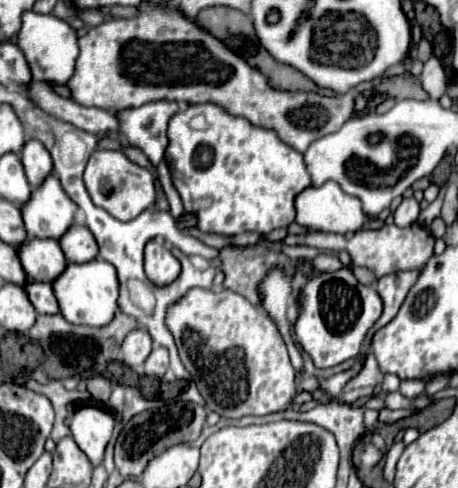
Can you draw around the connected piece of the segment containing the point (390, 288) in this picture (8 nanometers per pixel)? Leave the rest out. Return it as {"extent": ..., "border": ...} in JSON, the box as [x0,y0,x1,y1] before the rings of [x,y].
{"extent":[366,269,422,345],"border":[[[422,269],[398,271],[398,273],[390,273],[390,275],[378,279],[376,291],[378,291],[378,295],[380,295],[382,301],[384,301],[384,311],[382,311],[380,319],[374,323],[374,327],[370,329],[370,333],[368,333],[368,337],[366,337],[366,345],[370,345],[372,335],[374,335],[380,327],[384,327],[386,323],[390,323],[390,321],[396,317],[396,313],[398,313],[402,301],[406,299],[406,293],[408,293],[410,287],[416,283],[416,279],[420,277],[420,273],[422,273]]]}

